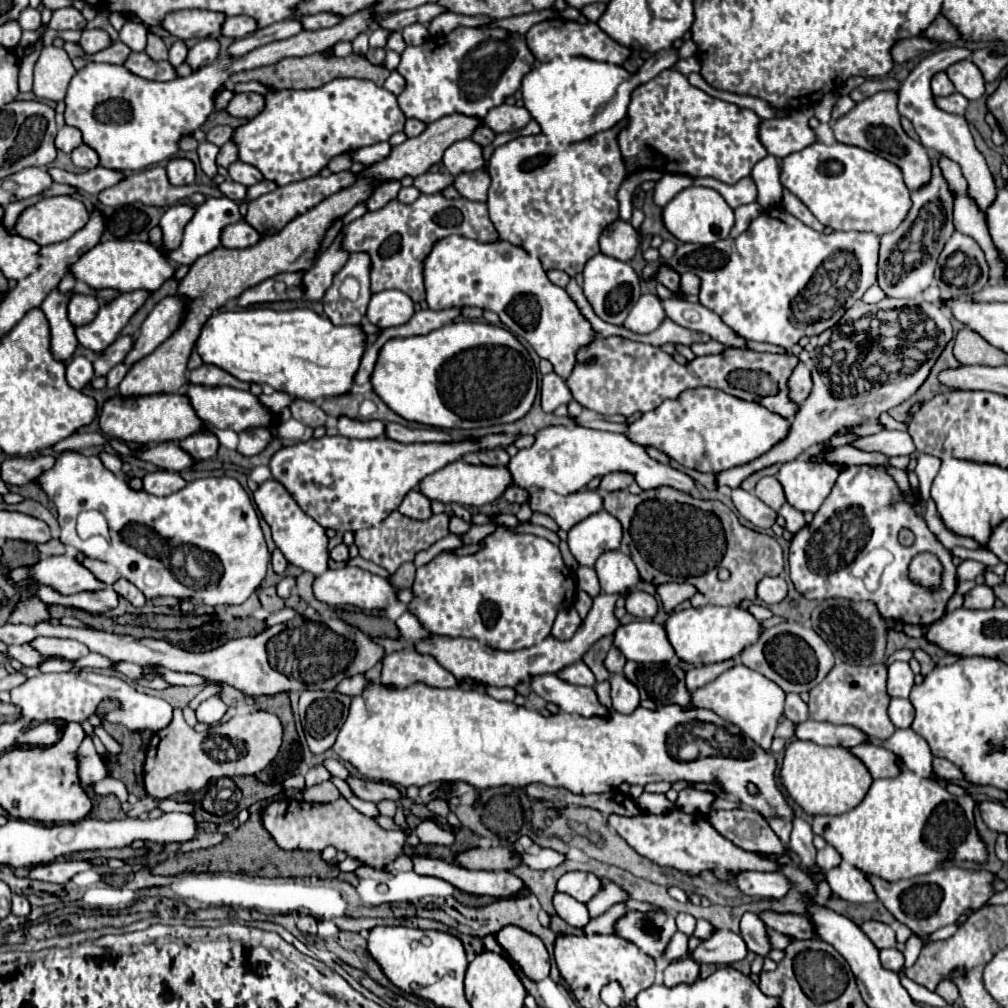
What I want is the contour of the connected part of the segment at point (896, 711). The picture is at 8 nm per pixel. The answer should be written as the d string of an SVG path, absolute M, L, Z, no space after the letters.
M891 699L889 703L889 719L897 729L909 727L913 723L913 705L909 699Z

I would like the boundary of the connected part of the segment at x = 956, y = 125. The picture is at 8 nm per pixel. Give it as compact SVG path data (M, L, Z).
M951 47L951 49L943 49L943 51L937 51L929 57L925 57L899 87L899 113L913 123L921 143L925 145L925 149L929 149L931 155L947 155L949 159L953 159L961 165L961 171L965 173L965 179L969 181L969 197L973 197L973 201L977 201L977 207L981 211L985 211L985 205L989 205L989 201L993 201L993 197L997 193L991 171L989 171L983 155L977 151L977 147L973 143L973 137L971 137L965 117L951 115L951 113L939 109L935 105L935 95L929 91L929 81L937 71L945 71L949 65L953 65L961 59L967 59L969 53L971 53L969 49Z

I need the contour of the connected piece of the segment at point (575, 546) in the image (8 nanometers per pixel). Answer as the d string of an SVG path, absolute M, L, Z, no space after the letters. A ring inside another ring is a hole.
M601 509L599 513L593 513L593 517L577 523L569 531L567 543L579 565L593 567L601 553L619 549L621 523L611 513Z

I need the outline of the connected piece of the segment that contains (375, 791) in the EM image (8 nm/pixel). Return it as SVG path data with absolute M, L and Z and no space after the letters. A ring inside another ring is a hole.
M349 777L347 785L351 787L353 795L357 795L359 799L365 799L365 801L379 803L383 799L393 799L393 801L401 799L401 793L389 783L377 783L377 781L367 781L367 779L359 779L359 777Z

